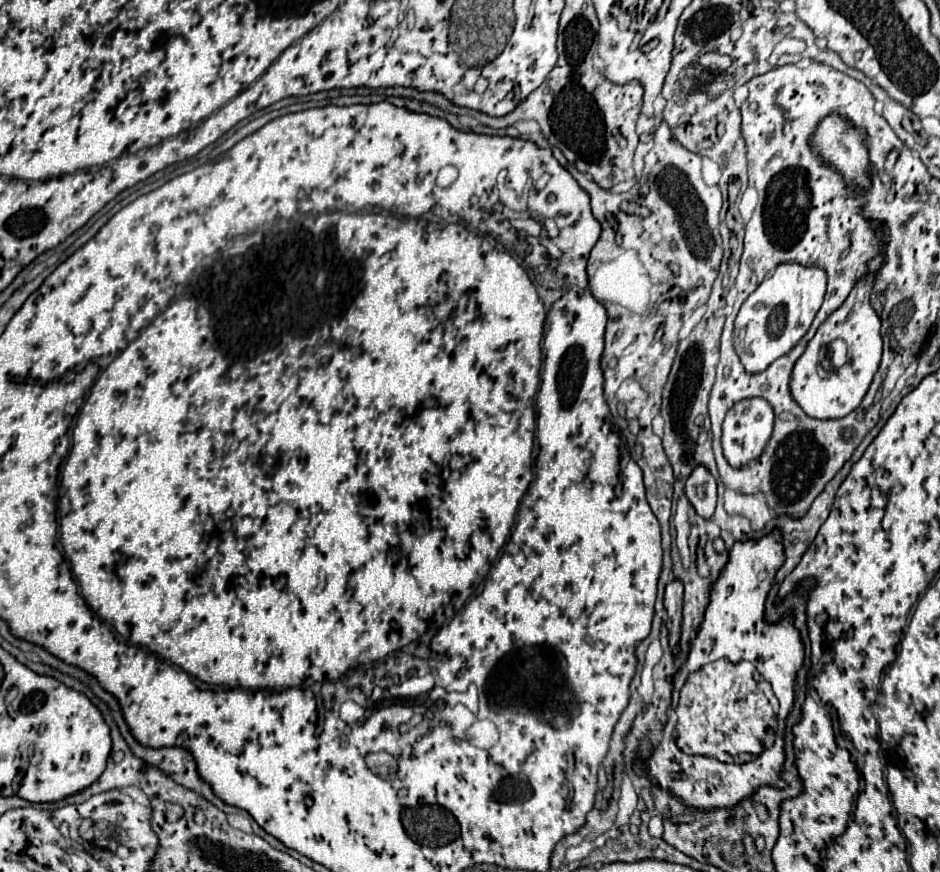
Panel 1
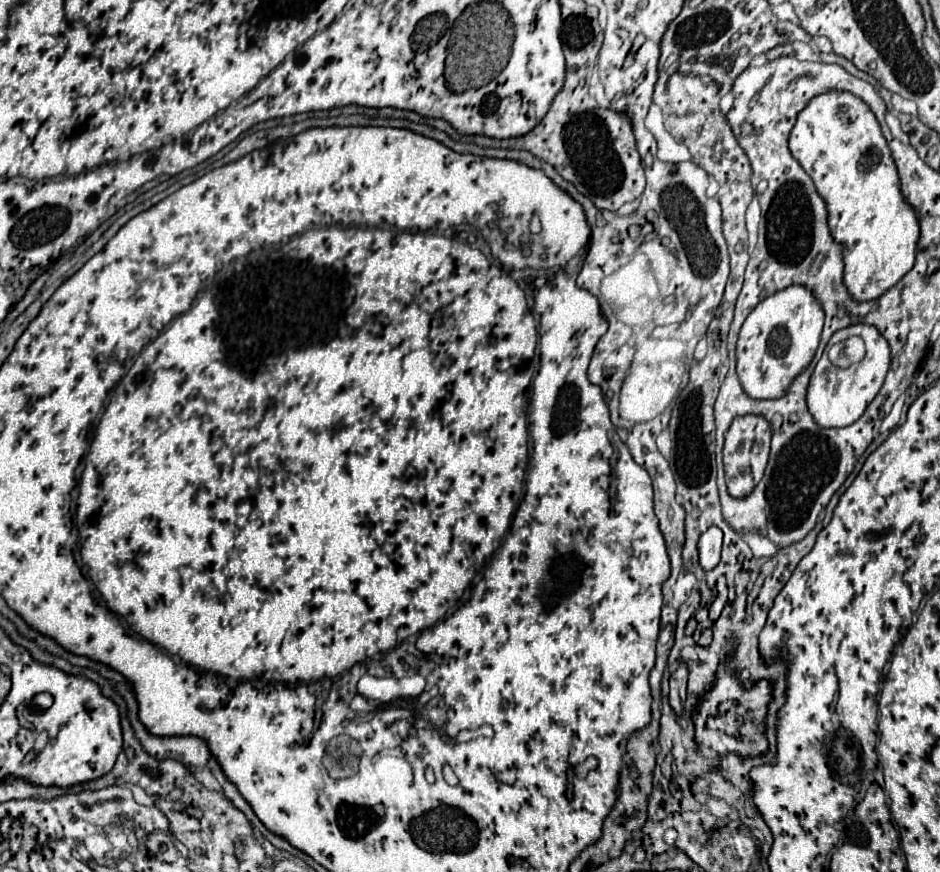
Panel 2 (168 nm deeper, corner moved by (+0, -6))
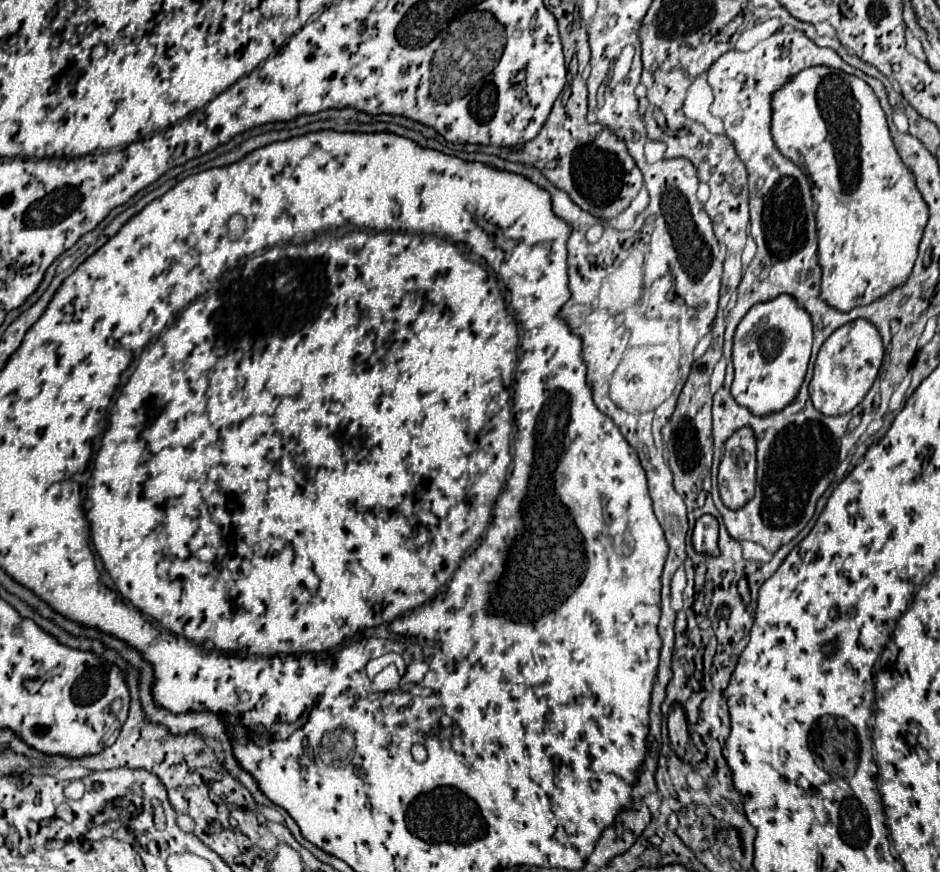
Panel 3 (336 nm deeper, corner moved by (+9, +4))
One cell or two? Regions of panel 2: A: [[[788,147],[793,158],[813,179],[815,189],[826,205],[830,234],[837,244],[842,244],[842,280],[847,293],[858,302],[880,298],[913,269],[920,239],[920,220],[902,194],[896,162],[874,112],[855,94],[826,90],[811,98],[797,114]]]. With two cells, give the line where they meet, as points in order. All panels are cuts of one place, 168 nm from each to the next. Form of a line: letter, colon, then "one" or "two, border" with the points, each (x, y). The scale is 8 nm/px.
A: one

